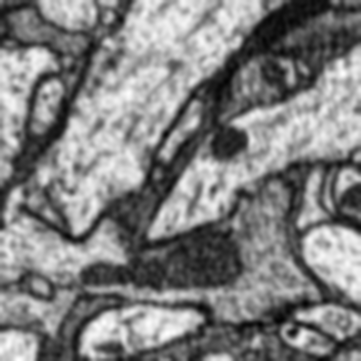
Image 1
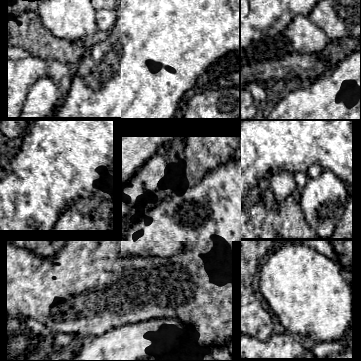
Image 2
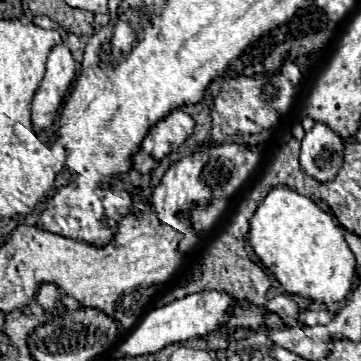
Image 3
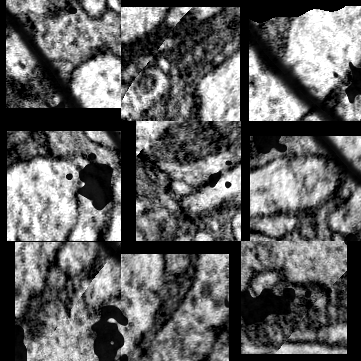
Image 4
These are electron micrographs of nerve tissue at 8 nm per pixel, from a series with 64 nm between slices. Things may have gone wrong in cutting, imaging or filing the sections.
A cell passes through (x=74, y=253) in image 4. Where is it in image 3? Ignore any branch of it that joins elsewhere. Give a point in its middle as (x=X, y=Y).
(x=171, y=133)

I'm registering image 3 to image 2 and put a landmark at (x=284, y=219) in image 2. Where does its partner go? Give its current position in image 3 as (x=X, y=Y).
(x=278, y=172)

